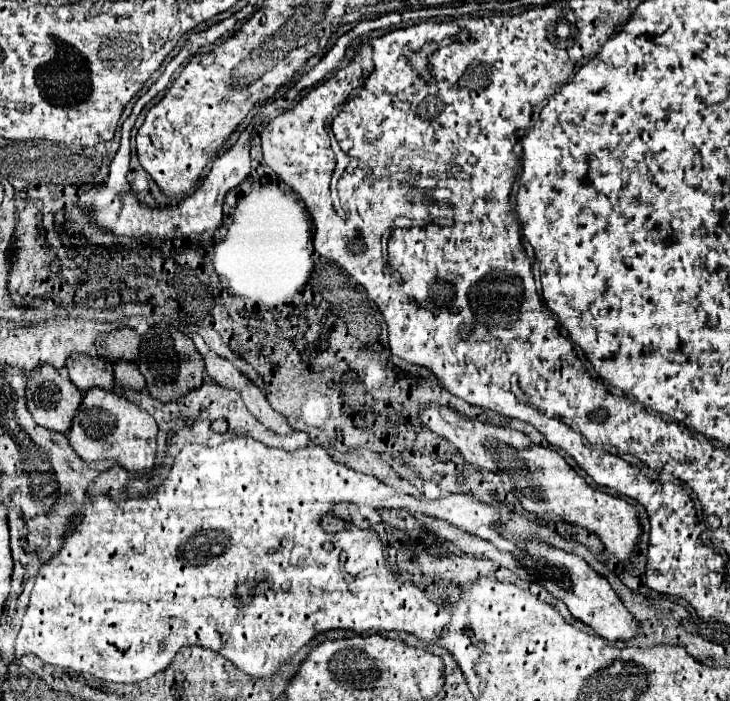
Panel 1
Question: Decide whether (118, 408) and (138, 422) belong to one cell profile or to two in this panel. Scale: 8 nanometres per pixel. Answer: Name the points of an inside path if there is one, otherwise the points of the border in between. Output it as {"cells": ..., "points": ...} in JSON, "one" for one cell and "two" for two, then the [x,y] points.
{"cells":"one","points":[[128,415]]}

